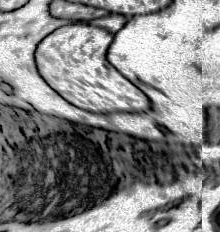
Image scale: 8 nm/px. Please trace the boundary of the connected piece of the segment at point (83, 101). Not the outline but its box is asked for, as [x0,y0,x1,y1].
[36,24,150,112]

